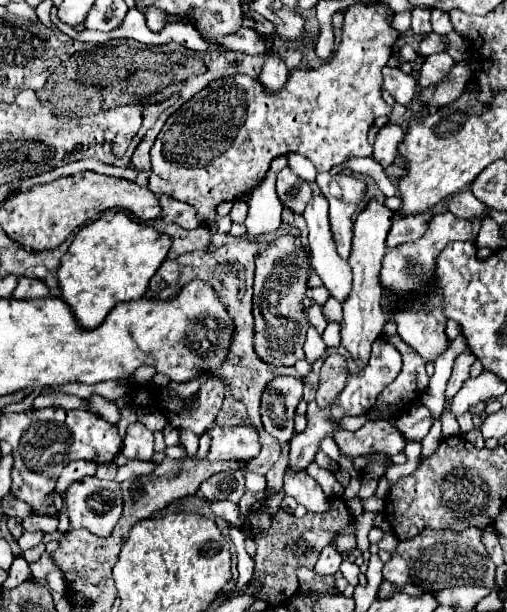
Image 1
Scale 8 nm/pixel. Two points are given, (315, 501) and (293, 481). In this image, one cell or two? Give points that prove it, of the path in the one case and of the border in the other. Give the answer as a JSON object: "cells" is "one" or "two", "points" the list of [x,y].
{"cells":"one","points":[[306,491]]}

